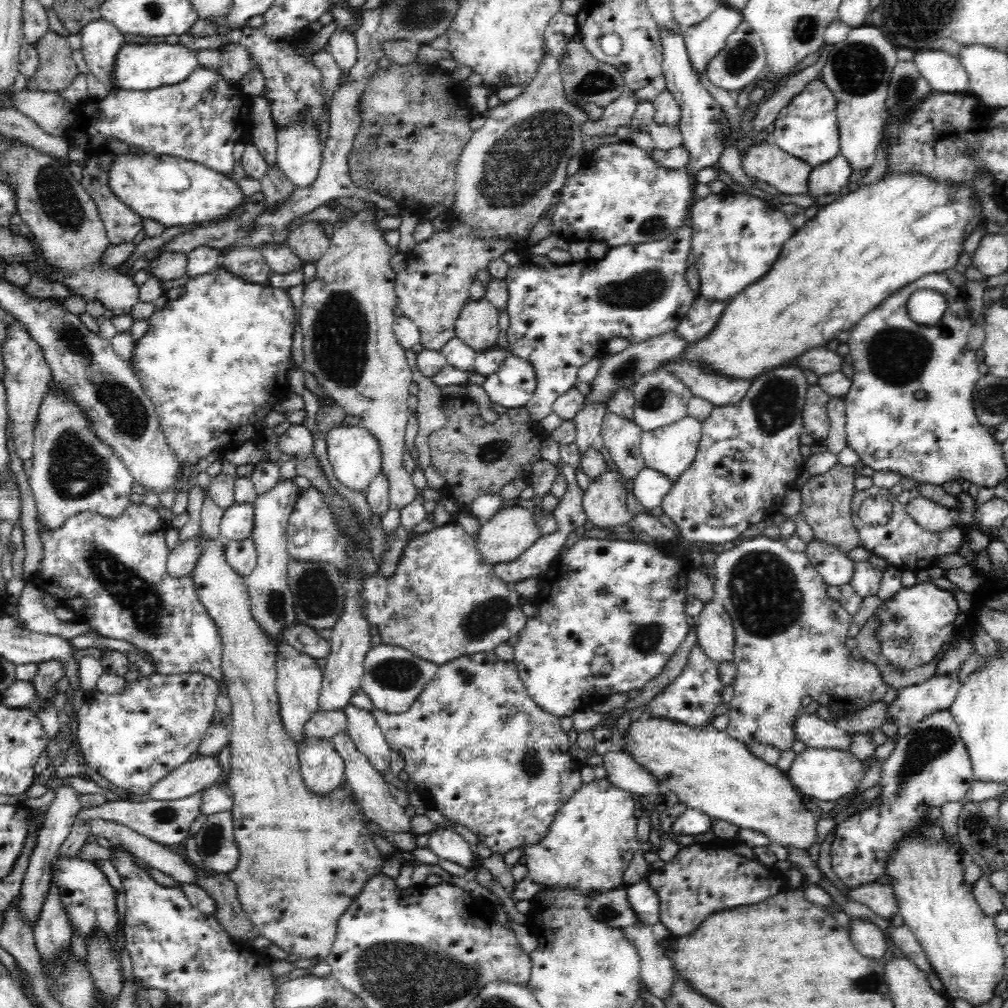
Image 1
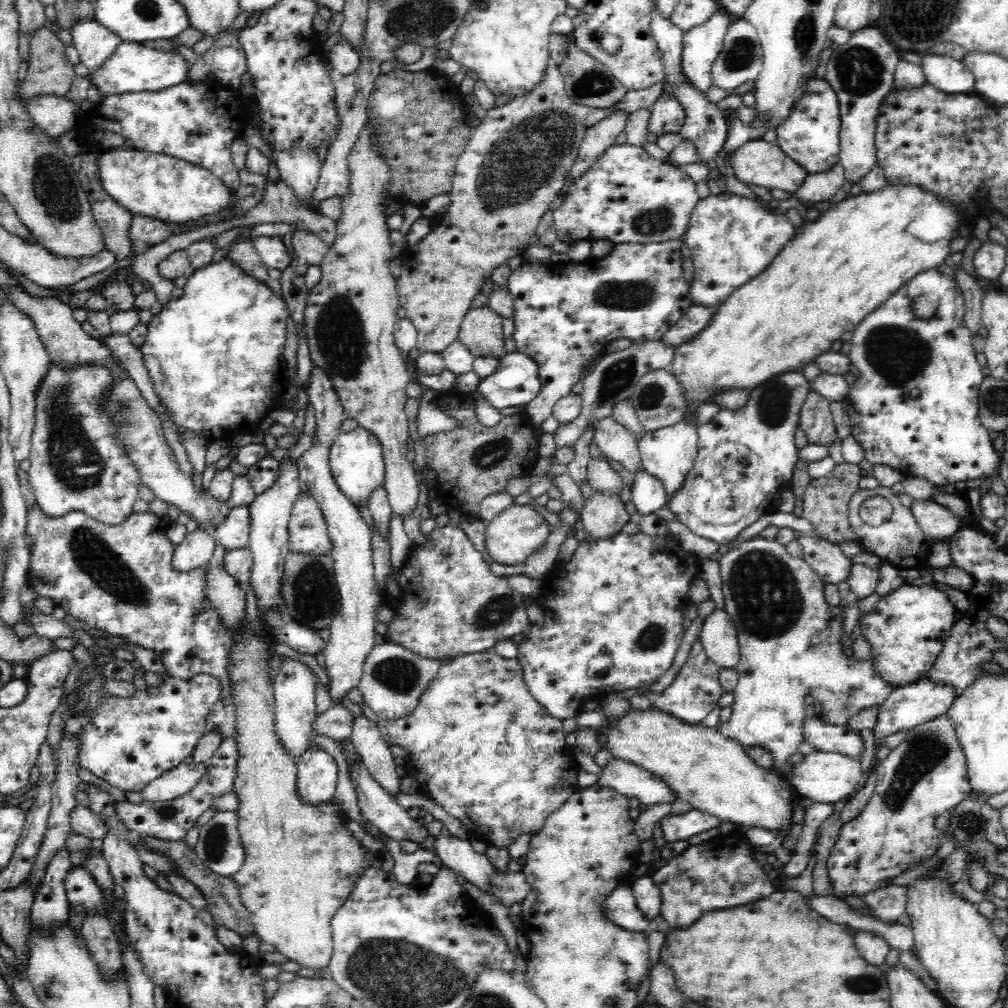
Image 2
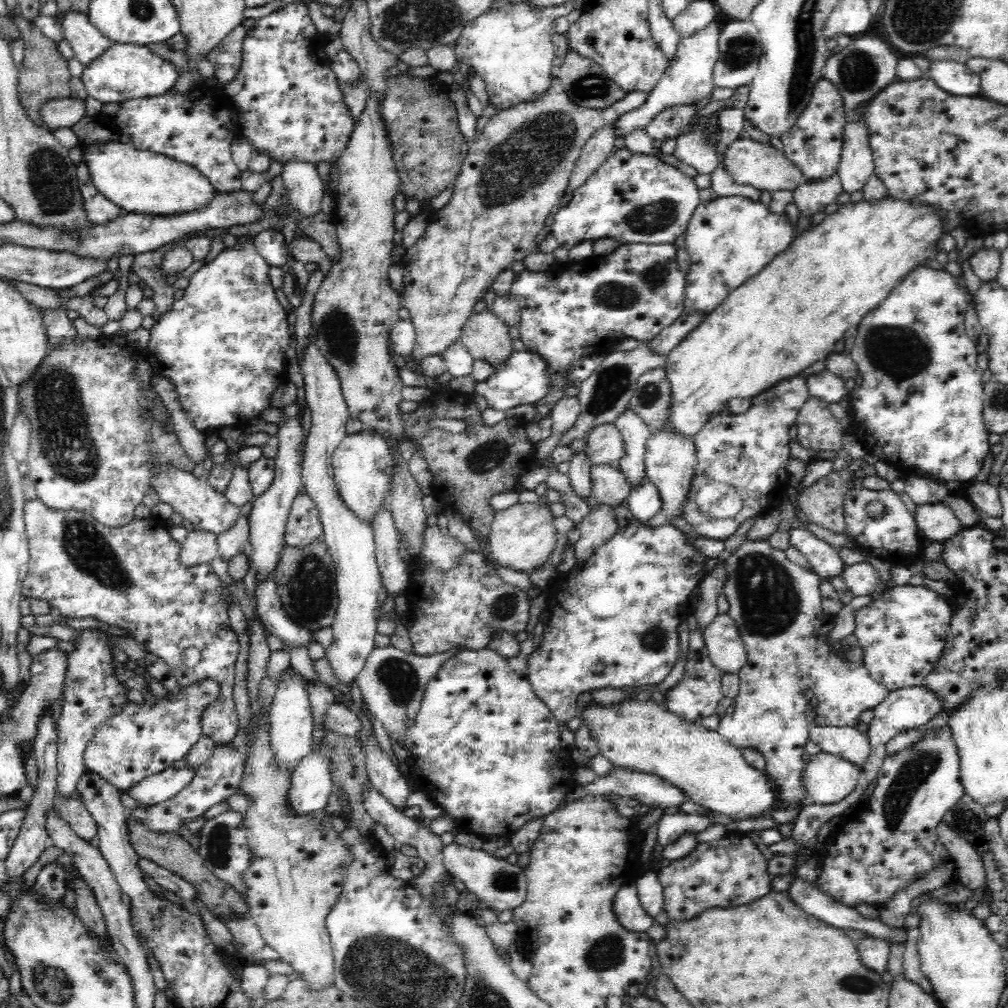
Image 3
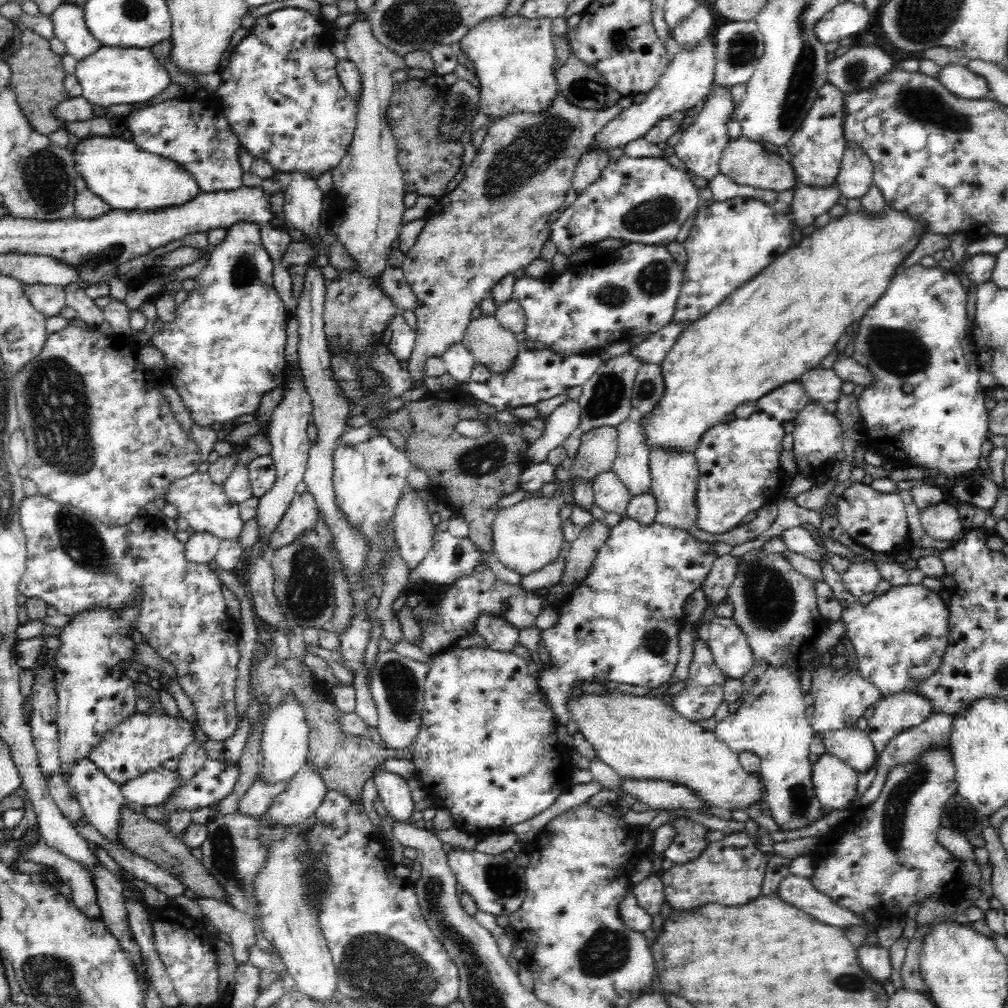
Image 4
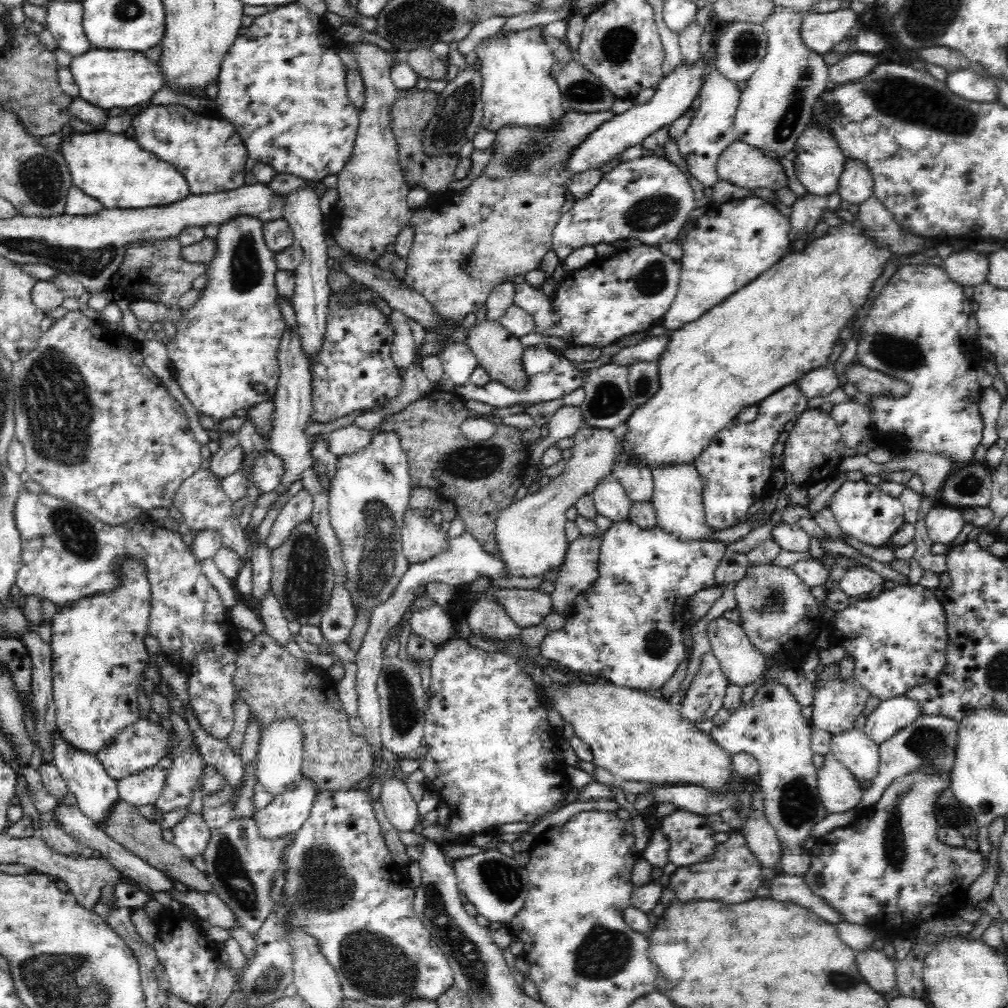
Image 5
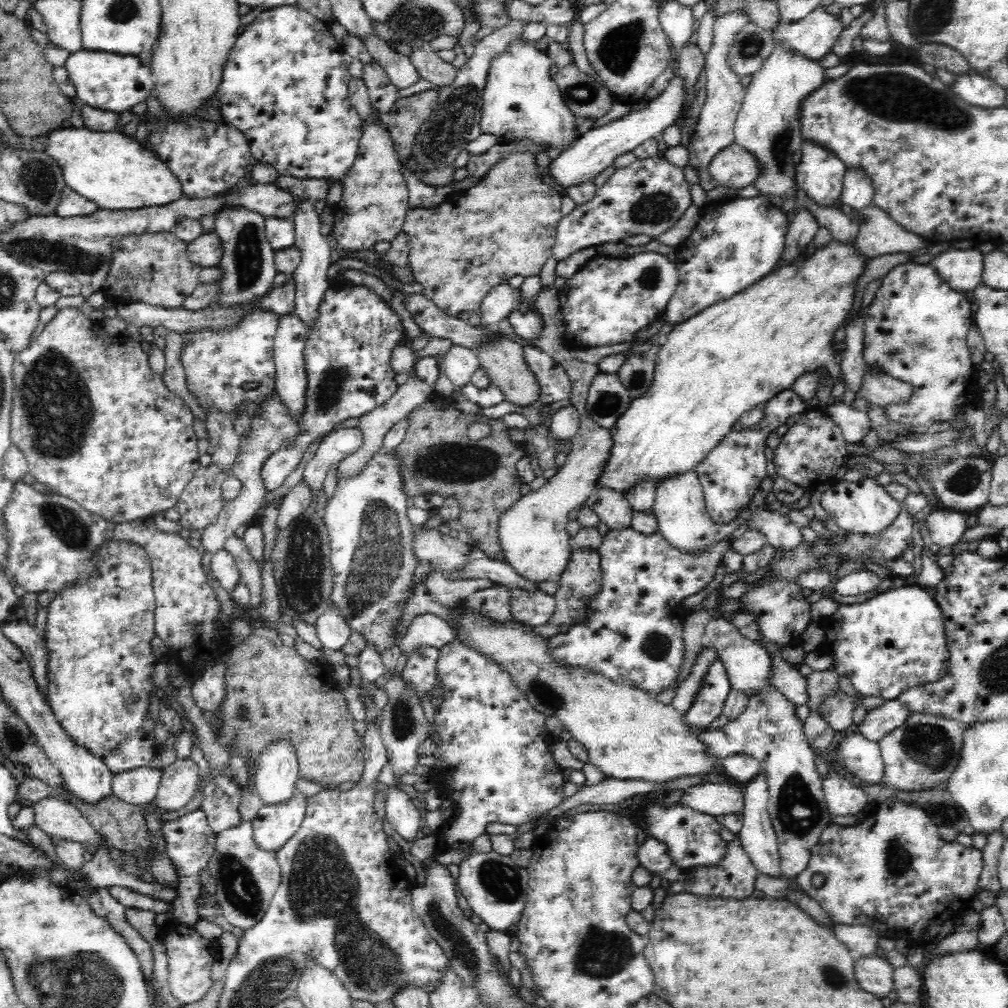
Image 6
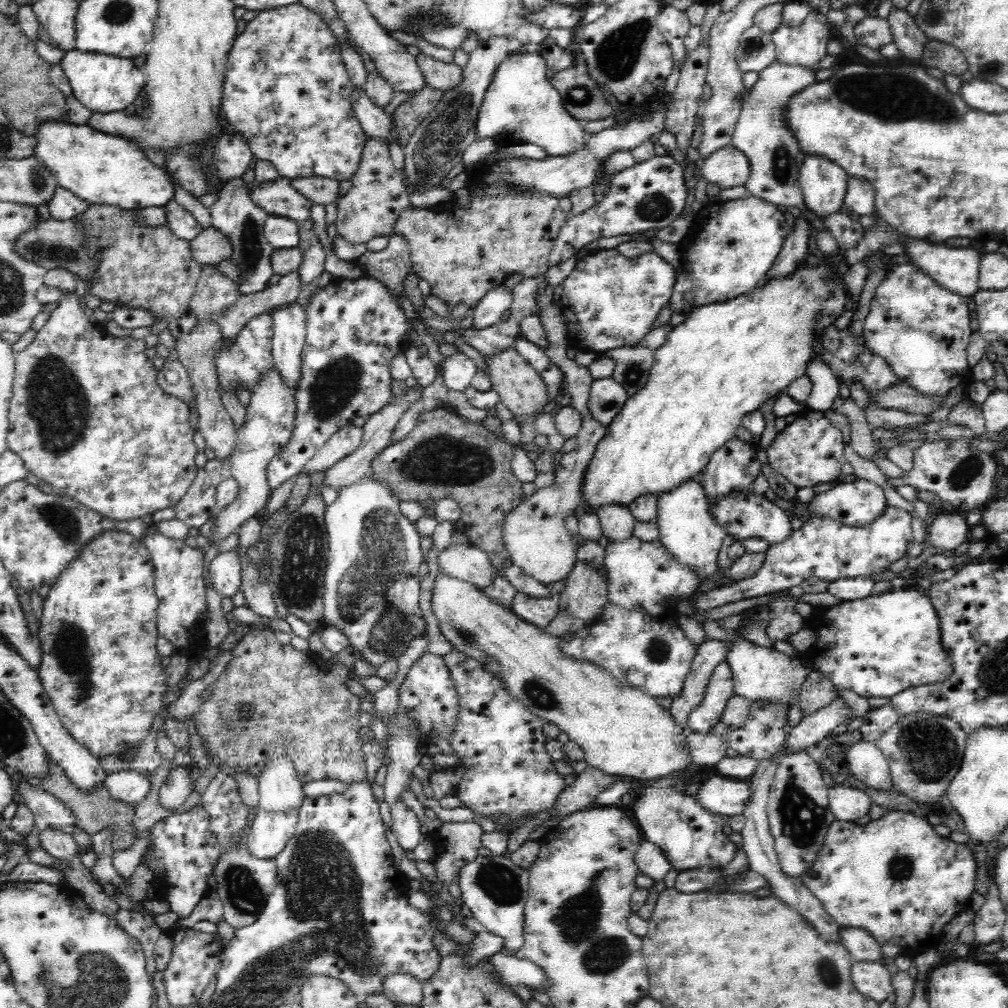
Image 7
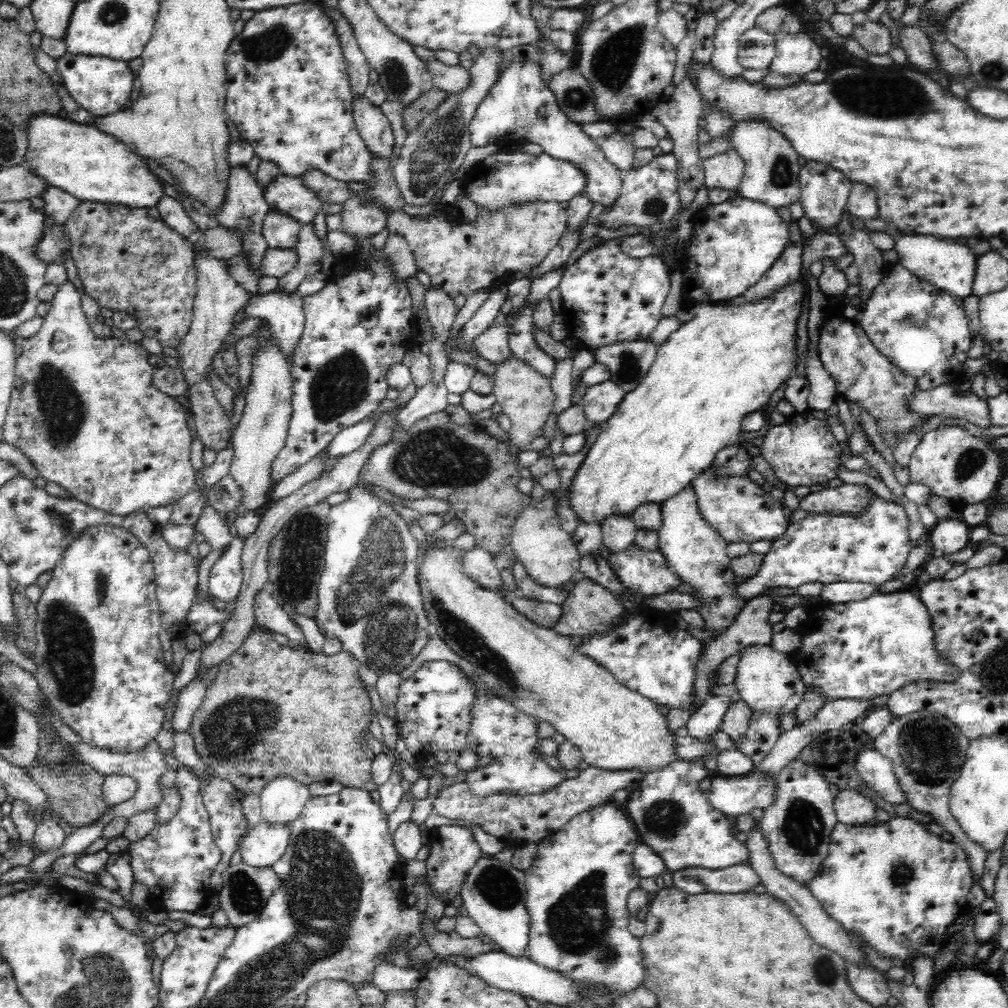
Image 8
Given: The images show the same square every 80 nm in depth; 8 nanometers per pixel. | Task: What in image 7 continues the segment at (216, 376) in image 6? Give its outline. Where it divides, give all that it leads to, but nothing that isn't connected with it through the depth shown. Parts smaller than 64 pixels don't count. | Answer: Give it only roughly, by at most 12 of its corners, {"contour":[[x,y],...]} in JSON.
{"contour":[[272,317],[246,323],[214,361],[220,388],[259,386],[271,355]]}

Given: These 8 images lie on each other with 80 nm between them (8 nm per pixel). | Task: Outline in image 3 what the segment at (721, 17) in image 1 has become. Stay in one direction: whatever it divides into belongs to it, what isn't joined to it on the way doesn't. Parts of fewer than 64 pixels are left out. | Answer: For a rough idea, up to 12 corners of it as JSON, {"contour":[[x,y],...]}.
{"contour":[[720,22],[682,39],[644,104],[612,122],[616,138],[712,92]]}

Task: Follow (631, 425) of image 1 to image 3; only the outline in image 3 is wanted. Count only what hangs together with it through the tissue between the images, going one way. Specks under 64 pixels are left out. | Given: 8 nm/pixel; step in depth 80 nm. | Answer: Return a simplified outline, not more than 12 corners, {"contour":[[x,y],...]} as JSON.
{"contour":[[613,423],[596,426],[584,441],[591,466],[612,467],[624,457]]}

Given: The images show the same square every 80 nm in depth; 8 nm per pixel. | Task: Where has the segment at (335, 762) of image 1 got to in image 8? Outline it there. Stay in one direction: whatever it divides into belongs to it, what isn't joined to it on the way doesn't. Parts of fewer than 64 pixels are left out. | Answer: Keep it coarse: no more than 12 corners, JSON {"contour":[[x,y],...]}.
{"contour":[[260,821],[244,834],[242,863],[263,870],[285,853],[288,827]]}

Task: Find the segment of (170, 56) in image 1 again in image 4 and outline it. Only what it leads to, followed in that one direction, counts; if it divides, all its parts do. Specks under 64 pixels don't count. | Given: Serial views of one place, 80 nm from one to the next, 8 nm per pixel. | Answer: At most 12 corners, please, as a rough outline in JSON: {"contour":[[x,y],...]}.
{"contour":[[101,46],[78,60],[81,96],[102,108],[170,84],[148,48]]}

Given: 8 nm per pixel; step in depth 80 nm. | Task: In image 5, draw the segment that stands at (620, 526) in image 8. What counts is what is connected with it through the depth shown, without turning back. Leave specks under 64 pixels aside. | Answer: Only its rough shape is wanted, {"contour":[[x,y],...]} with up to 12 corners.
{"contour":[[613,475],[591,495],[612,525],[629,521],[632,501]]}

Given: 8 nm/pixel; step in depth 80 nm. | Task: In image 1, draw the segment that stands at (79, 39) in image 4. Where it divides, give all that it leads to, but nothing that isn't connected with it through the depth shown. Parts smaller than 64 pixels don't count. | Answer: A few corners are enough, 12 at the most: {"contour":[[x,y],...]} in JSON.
{"contour":[[102,18],[78,33],[88,70],[110,85],[125,36]]}

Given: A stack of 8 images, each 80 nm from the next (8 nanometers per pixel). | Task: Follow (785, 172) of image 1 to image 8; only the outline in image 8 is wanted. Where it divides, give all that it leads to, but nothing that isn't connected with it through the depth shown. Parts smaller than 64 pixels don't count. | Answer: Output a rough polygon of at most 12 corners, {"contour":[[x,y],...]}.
{"contour":[[732,148],[703,162],[708,192],[736,192],[744,161]]}

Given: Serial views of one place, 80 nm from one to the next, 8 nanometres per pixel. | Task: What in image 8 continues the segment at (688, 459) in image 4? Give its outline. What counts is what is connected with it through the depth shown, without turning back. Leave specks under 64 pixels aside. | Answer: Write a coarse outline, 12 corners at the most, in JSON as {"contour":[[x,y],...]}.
{"contour":[[693,486],[661,504],[658,550],[690,586],[705,648],[747,601]]}

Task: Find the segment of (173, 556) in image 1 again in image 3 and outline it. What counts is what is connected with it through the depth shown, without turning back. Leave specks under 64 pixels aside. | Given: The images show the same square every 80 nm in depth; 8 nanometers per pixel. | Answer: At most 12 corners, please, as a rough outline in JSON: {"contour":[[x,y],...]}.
{"contour":[[188,533],[179,552],[184,566],[199,568],[218,557],[216,536]]}

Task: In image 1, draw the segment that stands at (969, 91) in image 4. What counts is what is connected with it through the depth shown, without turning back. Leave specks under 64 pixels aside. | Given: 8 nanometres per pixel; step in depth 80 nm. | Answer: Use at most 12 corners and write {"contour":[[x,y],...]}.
{"contour":[[920,50],[913,61],[934,91],[967,94],[958,58]]}

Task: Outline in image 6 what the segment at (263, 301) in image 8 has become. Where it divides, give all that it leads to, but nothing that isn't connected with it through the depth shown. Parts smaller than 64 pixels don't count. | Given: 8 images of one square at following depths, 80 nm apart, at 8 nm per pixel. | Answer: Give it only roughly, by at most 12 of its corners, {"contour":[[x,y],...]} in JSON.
{"contour":[[296,311],[279,316],[273,344],[280,401],[305,410],[306,325]]}

